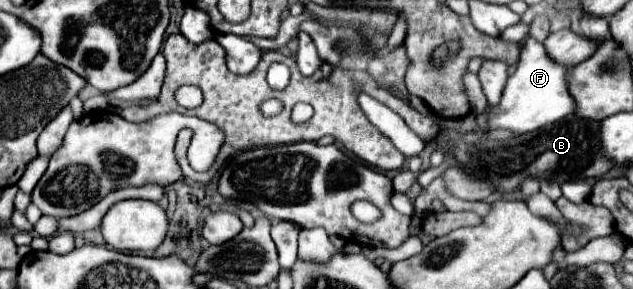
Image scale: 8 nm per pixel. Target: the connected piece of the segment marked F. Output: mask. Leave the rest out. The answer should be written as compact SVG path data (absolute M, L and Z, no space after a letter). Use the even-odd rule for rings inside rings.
M528 39L520 53L520 65L516 65L516 71L508 77L500 105L492 107L490 111L488 125L492 129L510 129L516 133L528 133L540 129L542 125L560 121L566 115L572 115L576 111L576 105L574 97L570 97L568 91L566 81L568 71L570 67L558 65L552 57L548 57L542 43Z

